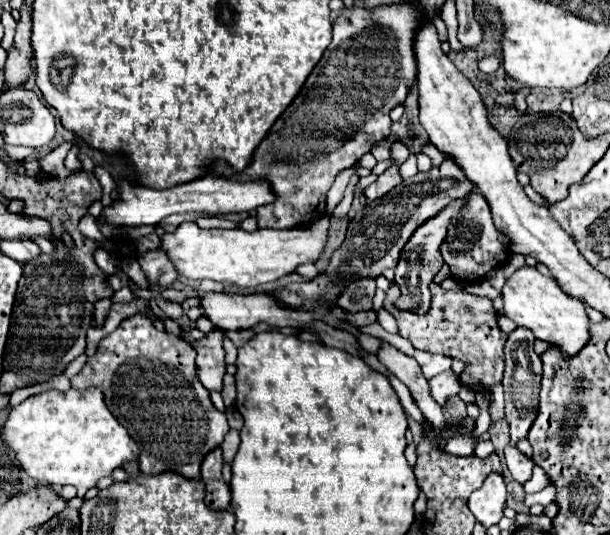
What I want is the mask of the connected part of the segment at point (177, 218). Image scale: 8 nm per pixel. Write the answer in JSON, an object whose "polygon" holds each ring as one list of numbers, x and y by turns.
{"polygon":[[185,213,185,214,174,214,163,219,160,225,165,229,166,232,173,232,181,223,185,221,194,222,198,217,201,216,212,216,210,214,202,213]]}

